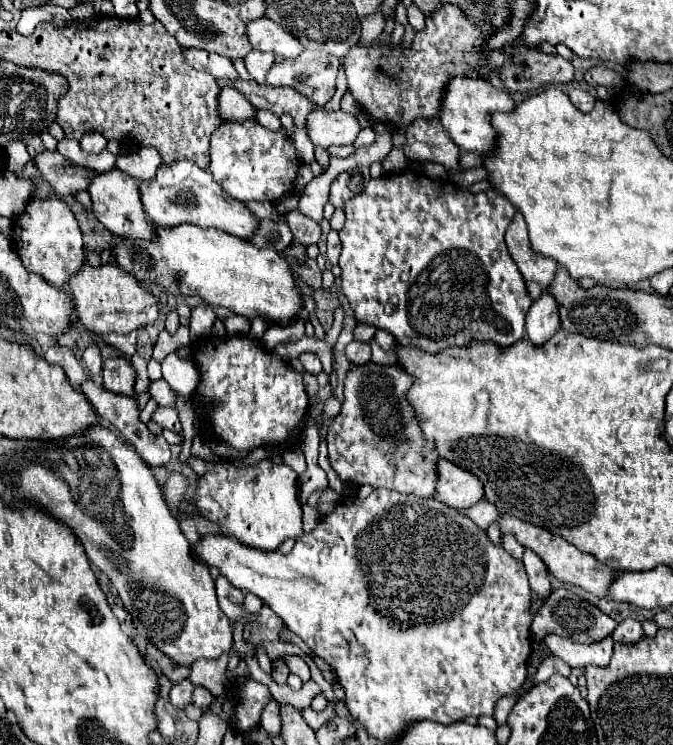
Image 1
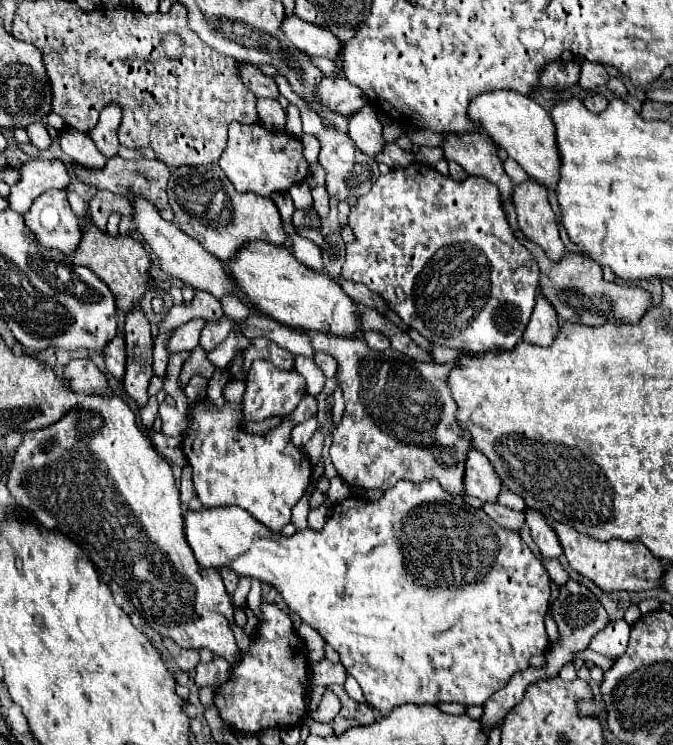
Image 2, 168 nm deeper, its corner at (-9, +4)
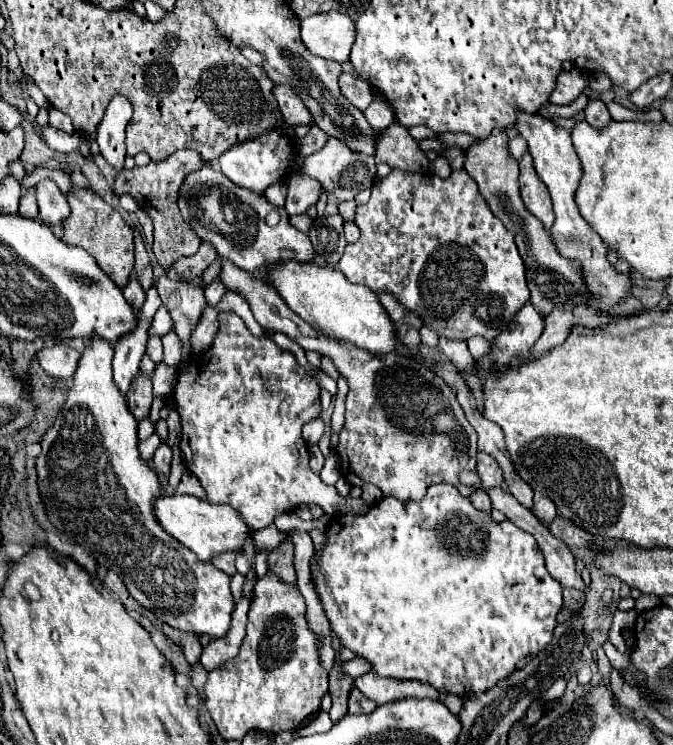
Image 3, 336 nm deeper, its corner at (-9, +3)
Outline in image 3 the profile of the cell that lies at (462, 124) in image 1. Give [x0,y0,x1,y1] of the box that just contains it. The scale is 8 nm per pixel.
[515,112,633,314]

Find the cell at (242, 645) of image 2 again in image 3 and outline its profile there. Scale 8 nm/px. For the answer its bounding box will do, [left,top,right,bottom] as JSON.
[230,572,245,603]

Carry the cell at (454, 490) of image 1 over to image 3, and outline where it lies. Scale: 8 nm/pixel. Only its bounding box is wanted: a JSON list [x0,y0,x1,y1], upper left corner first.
[477,452,503,490]

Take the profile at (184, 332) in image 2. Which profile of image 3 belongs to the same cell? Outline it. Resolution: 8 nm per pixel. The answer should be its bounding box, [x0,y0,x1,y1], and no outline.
[145,336,163,362]

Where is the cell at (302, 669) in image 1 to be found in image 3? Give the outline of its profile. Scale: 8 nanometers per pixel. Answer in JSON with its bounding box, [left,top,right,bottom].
[345,658,369,678]

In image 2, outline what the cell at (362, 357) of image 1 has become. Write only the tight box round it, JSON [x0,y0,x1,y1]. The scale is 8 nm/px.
[363,331,389,349]

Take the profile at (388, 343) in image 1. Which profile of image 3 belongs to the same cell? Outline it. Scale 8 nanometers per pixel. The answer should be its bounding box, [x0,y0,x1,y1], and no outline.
[438,338,483,415]

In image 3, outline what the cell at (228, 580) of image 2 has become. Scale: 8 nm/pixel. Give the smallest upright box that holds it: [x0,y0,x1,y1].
[211,552,237,576]

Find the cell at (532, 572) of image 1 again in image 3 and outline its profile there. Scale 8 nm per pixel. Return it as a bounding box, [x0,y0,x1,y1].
[535,492,557,526]

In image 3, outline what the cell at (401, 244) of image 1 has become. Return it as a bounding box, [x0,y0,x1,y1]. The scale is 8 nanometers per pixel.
[339,170,529,342]

